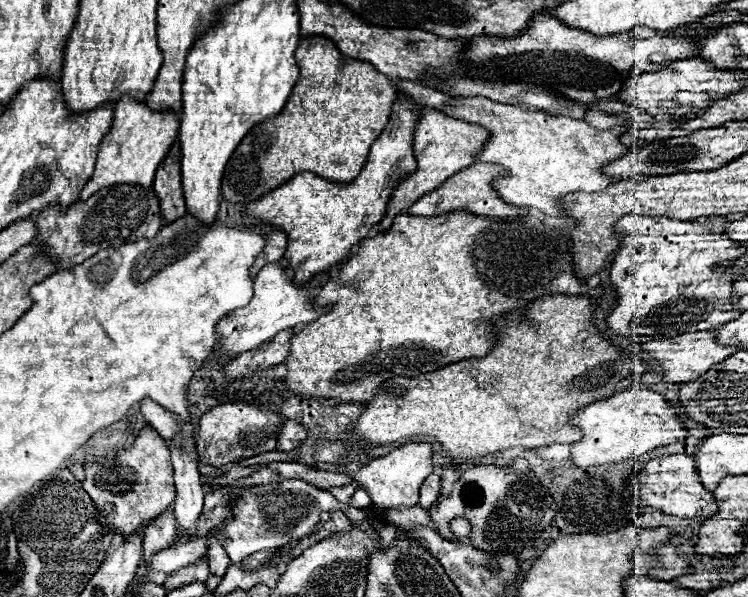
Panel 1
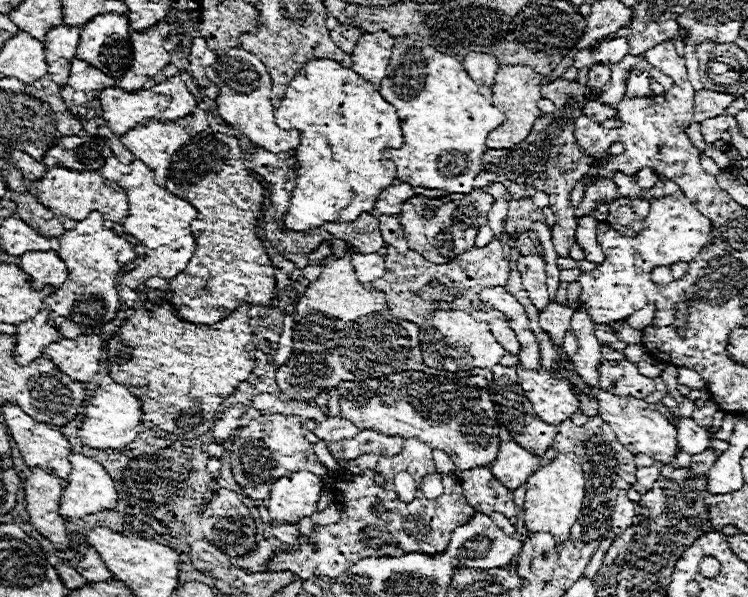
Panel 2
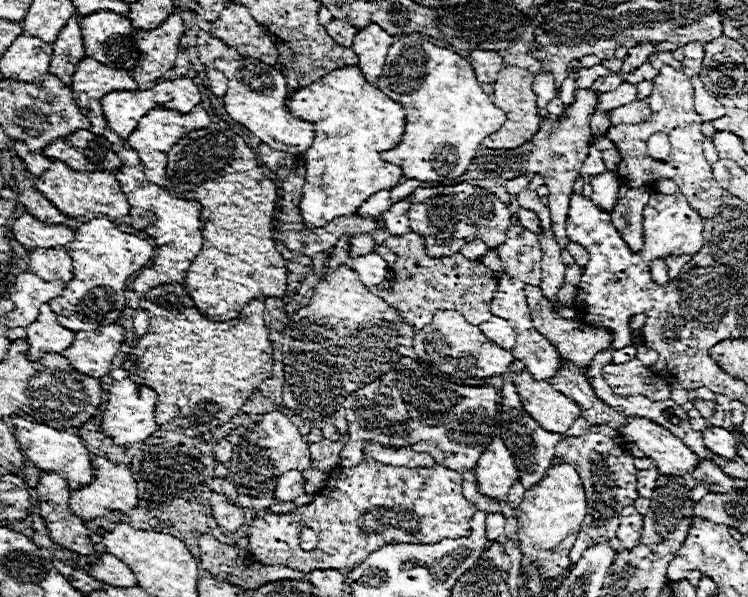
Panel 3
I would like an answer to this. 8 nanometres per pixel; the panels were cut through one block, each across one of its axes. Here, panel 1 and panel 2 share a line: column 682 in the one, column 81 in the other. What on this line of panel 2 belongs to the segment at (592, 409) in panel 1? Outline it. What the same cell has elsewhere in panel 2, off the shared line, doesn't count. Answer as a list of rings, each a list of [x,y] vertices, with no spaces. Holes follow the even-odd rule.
[[[112,382],[96,388],[94,396],[90,396],[88,406],[84,408],[84,422],[82,422],[82,428],[78,430],[78,438],[82,438],[86,446],[92,446],[98,450],[106,450],[106,448],[122,450],[124,446],[136,440],[140,432],[138,426],[142,424],[140,418],[142,418],[140,400],[126,386]]]

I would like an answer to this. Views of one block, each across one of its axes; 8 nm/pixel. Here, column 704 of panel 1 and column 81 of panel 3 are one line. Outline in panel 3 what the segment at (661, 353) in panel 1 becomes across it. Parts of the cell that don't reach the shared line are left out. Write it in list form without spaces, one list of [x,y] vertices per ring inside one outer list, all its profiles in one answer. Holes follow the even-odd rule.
[[[120,324],[100,326],[96,330],[76,332],[74,346],[62,350],[62,356],[82,374],[102,378],[110,372],[112,360],[126,340],[126,328]]]

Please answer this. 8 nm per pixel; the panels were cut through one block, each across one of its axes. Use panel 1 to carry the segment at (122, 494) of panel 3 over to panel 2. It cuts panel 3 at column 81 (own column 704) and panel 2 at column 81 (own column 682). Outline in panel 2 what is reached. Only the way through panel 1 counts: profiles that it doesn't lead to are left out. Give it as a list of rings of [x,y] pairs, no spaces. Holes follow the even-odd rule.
[[[70,454],[70,464],[72,464],[72,472],[68,478],[68,486],[60,496],[60,514],[64,518],[82,518],[86,514],[112,510],[118,506],[116,484],[100,462],[94,462],[92,458],[86,458],[82,454]]]

